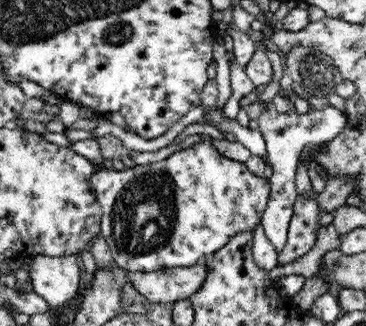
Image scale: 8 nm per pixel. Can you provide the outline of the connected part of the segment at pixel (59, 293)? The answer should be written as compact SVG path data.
M34 254L25 259L35 291L50 306L59 307L71 300L81 284L77 255L45 256Z

